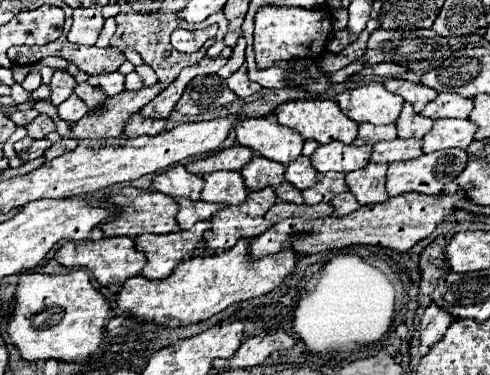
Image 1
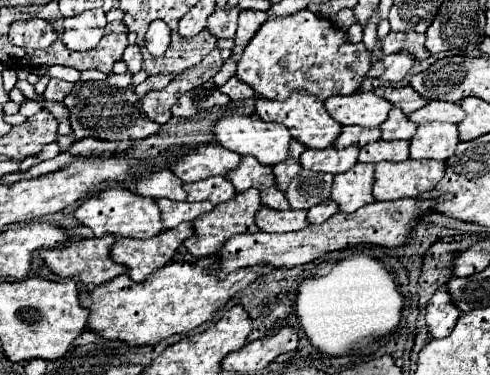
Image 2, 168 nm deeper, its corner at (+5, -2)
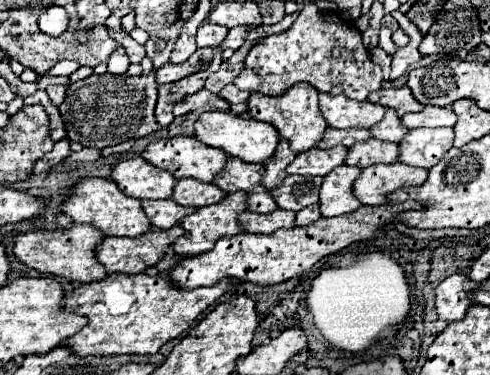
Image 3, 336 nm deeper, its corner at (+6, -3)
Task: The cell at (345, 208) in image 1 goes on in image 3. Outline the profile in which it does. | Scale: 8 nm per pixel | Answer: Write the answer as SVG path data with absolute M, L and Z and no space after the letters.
M309 205L309 207L301 209L301 211L297 211L297 215L295 215L295 223L297 223L297 225L311 225L311 223L315 223L317 219L321 219L319 205Z

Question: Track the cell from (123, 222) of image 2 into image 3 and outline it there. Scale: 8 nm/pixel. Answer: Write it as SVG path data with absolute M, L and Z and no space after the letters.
M85 177L79 179L71 189L69 197L63 201L61 211L67 213L75 223L89 223L103 231L103 235L121 235L121 237L137 237L151 229L151 223L141 207L141 201L127 197L119 191L119 187L111 179Z

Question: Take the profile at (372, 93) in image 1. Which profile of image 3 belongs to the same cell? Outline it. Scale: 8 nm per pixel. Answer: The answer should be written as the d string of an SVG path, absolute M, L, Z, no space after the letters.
M319 93L319 107L327 125L335 129L369 129L379 123L385 115L385 107L373 105L369 101L355 101L345 95Z

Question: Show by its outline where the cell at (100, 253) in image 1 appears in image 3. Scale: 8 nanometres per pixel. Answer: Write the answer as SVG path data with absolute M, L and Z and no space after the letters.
M73 223L69 229L55 229L55 231L27 231L15 237L13 253L15 257L25 263L27 267L39 273L51 273L57 277L65 277L67 281L101 281L105 279L107 271L95 257L95 247L103 239L103 233L93 225L77 225Z

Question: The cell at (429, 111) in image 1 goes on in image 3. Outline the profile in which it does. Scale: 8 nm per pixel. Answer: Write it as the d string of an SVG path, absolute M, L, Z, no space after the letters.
M427 105L419 113L403 115L401 123L407 129L417 129L417 127L453 127L453 123L457 123L457 117L453 115L451 109L441 109L441 107L435 107L435 105Z

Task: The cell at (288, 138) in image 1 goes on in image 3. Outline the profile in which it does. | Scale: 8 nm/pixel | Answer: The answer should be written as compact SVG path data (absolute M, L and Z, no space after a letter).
M207 111L197 117L195 137L209 147L217 147L217 149L229 153L231 157L243 159L245 163L265 163L265 159L269 159L269 155L273 155L273 151L277 149L277 143L279 143L279 135L277 135L277 129L273 129L273 125L261 123L255 119L243 119L239 115L221 113L221 111Z

